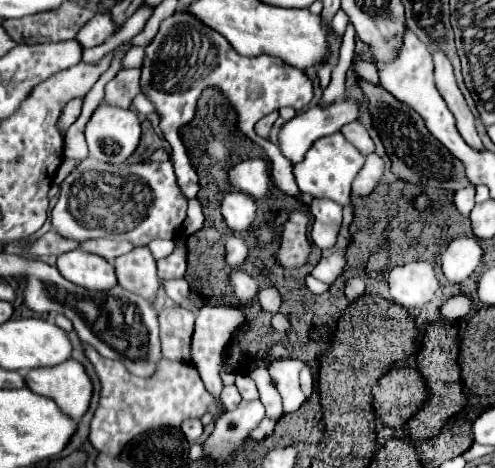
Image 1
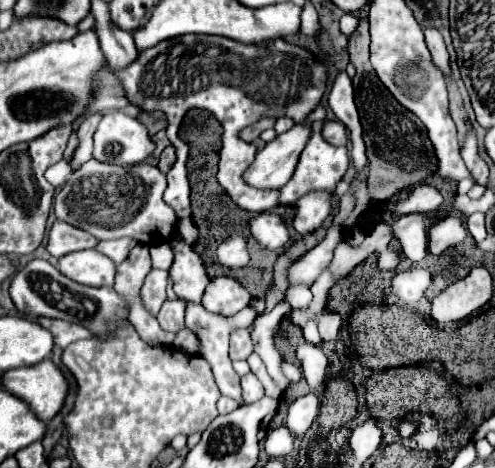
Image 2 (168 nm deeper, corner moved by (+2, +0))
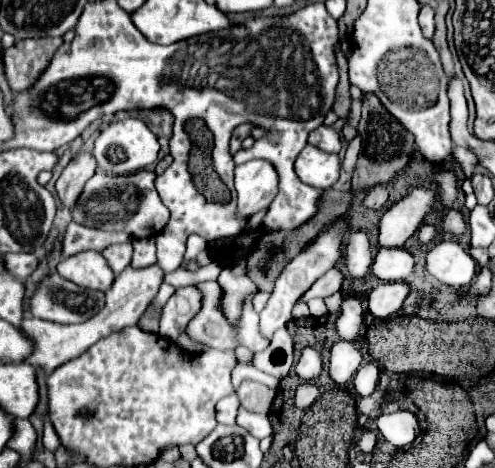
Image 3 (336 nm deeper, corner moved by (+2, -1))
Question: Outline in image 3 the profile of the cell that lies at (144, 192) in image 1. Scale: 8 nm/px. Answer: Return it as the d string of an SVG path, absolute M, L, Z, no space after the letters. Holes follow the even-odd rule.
M104 171L94 173L84 185L76 205L72 207L72 221L86 227L112 225L116 231L128 233L132 239L146 239L160 233L170 215L168 209L160 203L160 195L154 187L156 173L154 171L138 171L132 175L108 175Z

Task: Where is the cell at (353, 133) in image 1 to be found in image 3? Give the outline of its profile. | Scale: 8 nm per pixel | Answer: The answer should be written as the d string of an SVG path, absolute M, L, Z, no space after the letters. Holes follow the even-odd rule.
M320 125L318 129L314 129L310 133L308 143L316 145L318 149L322 149L326 153L340 153L340 149L342 149L342 137L340 137L340 133L334 131L328 125Z

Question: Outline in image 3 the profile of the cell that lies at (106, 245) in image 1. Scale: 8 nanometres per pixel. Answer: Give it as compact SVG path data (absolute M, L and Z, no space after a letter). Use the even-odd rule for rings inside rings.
M126 241L126 243L116 243L116 245L110 245L102 251L102 255L106 257L110 269L118 275L122 269L126 269L130 265L130 259L132 259L132 243Z

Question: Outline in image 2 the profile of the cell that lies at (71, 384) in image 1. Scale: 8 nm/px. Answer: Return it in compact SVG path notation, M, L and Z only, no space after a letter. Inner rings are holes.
M48 358L34 366L2 372L2 384L12 396L26 402L28 408L44 422L54 418L68 392L64 374Z

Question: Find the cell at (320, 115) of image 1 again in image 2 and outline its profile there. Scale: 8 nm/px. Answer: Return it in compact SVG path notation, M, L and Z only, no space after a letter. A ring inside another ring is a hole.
M294 126L292 130L278 134L256 152L254 162L244 172L244 182L252 188L280 190L292 178L300 152L310 138L310 126Z

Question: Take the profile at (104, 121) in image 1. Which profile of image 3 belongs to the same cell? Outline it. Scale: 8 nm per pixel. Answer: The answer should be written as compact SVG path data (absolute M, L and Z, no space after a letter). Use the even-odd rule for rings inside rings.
M122 119L122 121L112 121L106 125L96 143L94 143L94 157L98 161L98 167L114 173L114 175L124 175L124 173L136 173L148 165L152 165L158 159L158 139L156 135L146 127L144 121L140 119Z

